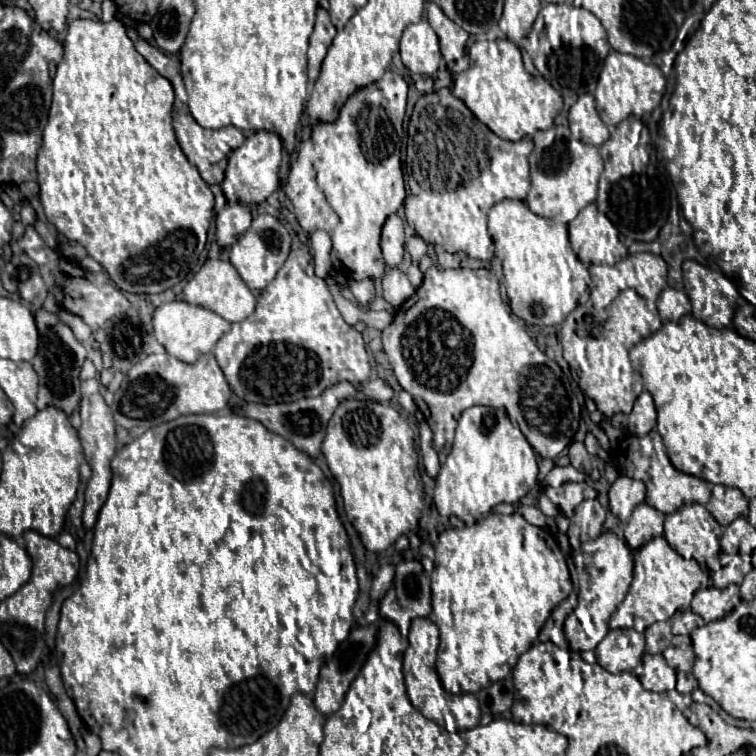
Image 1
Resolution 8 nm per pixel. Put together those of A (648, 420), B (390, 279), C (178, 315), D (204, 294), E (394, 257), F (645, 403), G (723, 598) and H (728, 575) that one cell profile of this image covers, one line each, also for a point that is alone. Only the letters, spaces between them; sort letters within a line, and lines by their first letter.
A F
B
C
D
E
G
H

